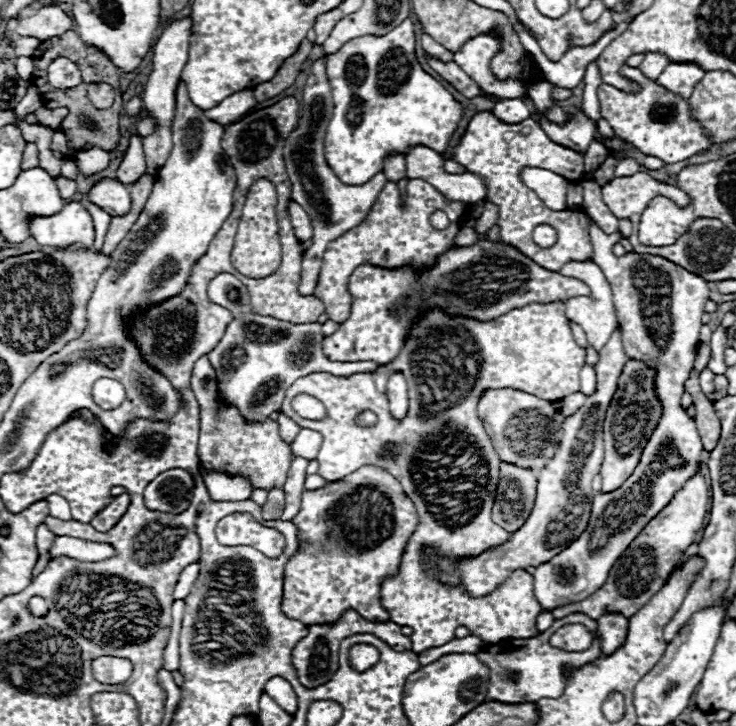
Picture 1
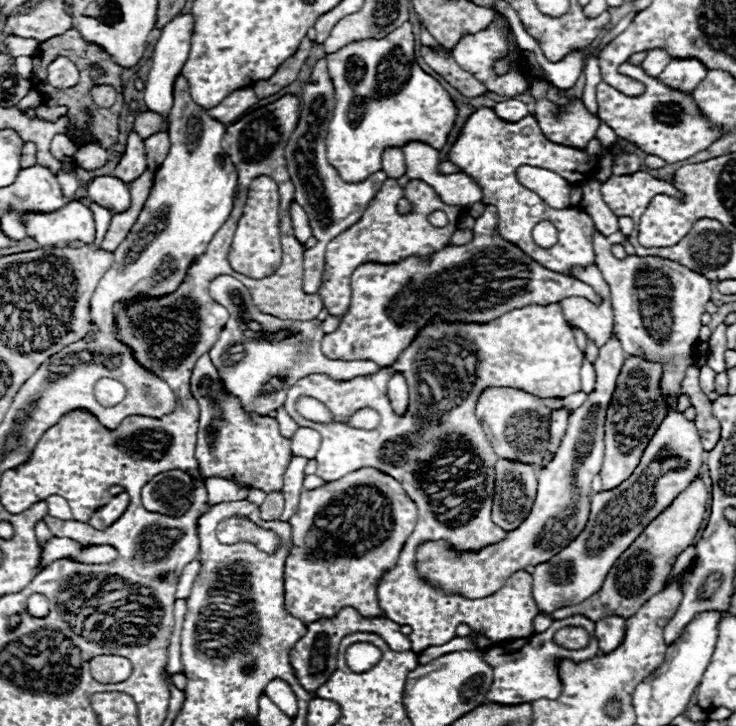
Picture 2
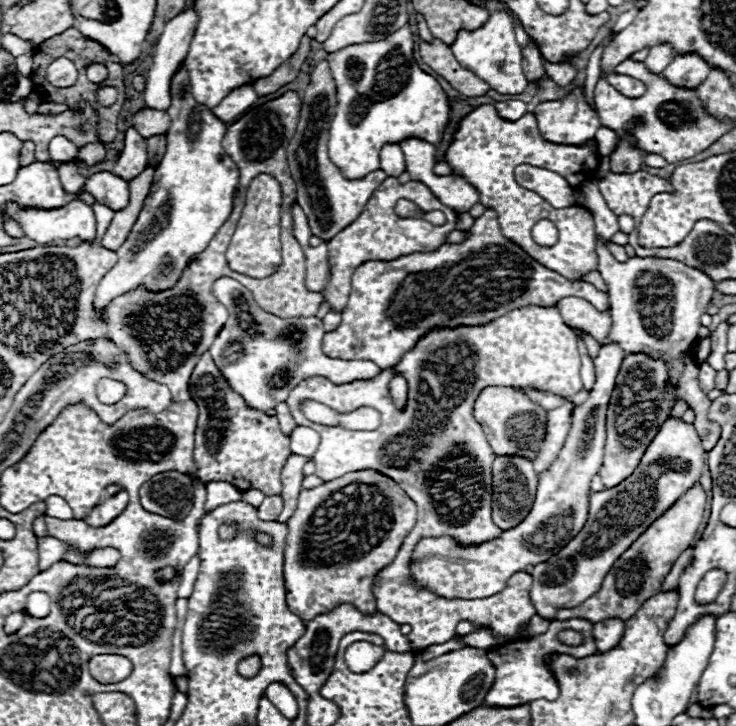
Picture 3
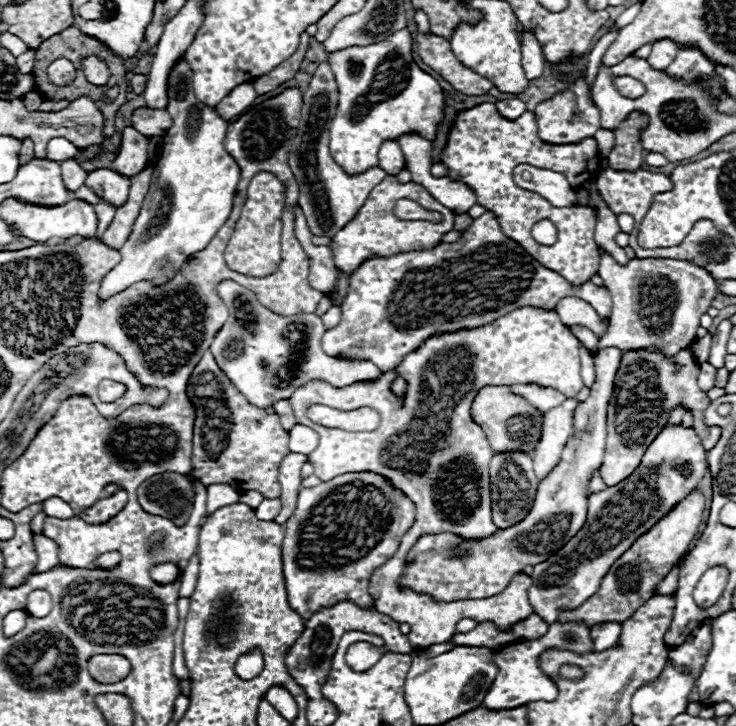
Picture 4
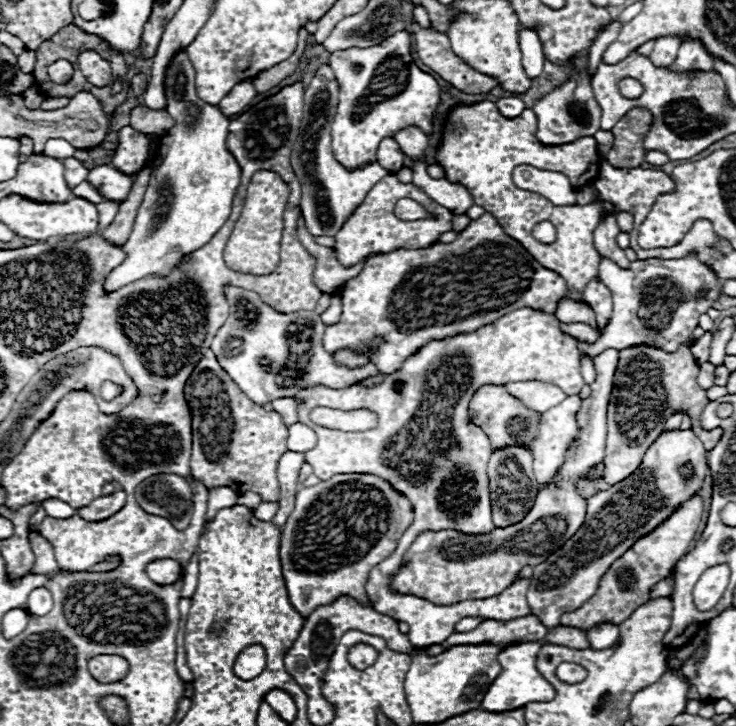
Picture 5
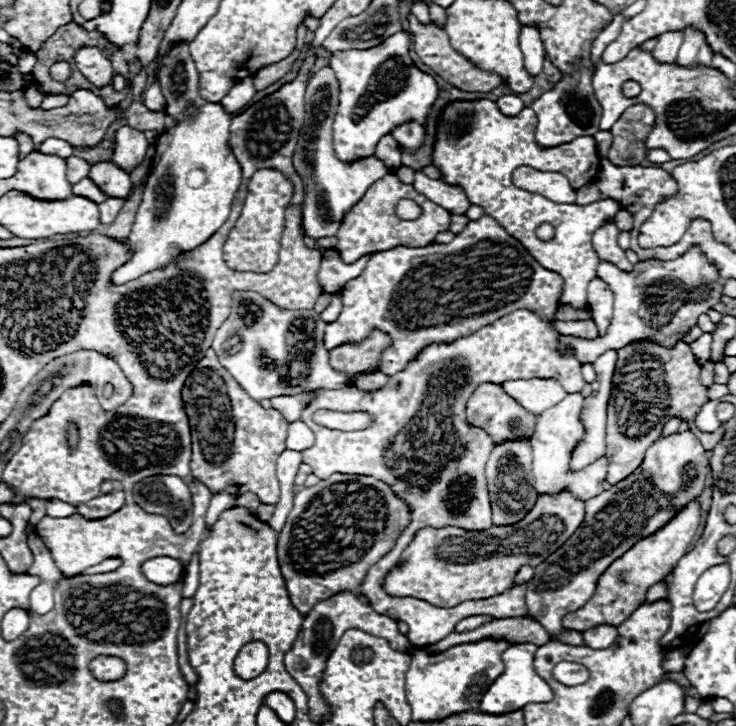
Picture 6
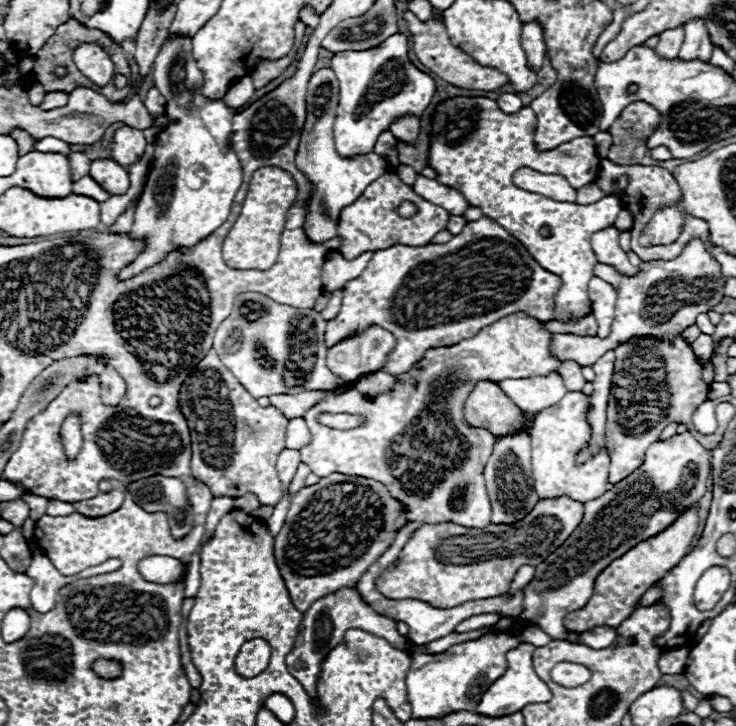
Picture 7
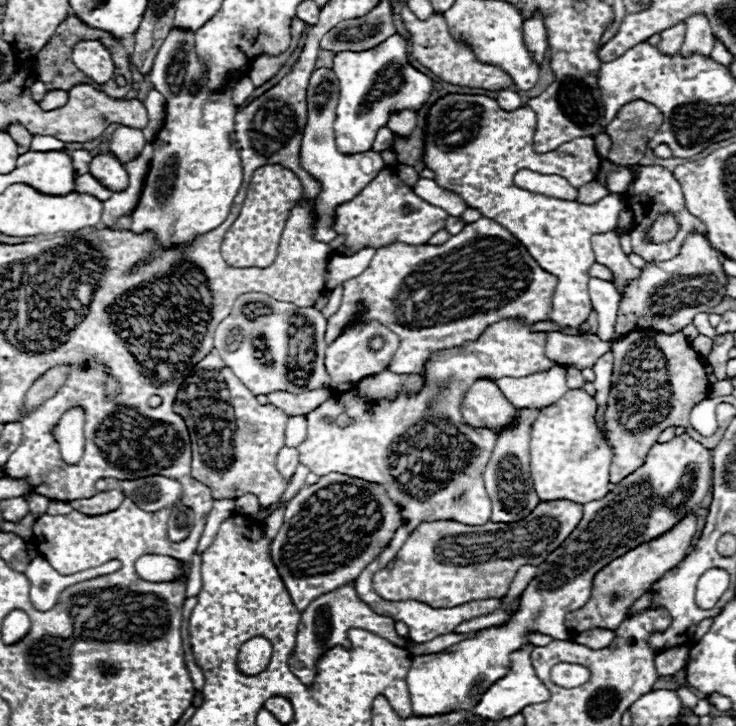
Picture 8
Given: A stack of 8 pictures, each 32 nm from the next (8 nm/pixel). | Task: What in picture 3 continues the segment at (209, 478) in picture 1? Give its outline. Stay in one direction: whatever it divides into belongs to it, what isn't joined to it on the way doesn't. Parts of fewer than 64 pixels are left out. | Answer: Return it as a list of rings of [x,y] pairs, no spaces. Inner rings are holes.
[[[208,482],[208,500],[206,500],[206,510],[216,508],[218,504],[228,504],[228,502],[238,502],[244,496],[244,490],[238,490],[230,482]]]

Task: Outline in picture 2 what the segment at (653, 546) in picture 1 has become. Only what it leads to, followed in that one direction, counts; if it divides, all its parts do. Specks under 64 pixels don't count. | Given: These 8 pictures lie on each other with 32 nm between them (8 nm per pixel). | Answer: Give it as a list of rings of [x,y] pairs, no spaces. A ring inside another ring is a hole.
[[[698,476],[690,482],[690,486],[686,490],[682,490],[674,498],[674,502],[660,516],[656,516],[644,528],[644,532],[638,536],[638,540],[634,540],[634,544],[618,558],[614,568],[608,572],[606,582],[594,596],[590,596],[588,600],[580,602],[580,604],[558,608],[554,612],[554,618],[560,620],[562,616],[584,614],[584,616],[590,616],[590,620],[598,622],[602,616],[610,616],[610,614],[616,614],[622,618],[634,616],[642,604],[646,604],[654,594],[658,594],[664,588],[666,578],[670,576],[672,566],[674,566],[676,558],[680,556],[680,552],[684,552],[688,546],[692,546],[696,542],[696,534],[702,526],[706,506],[708,506],[708,490],[706,490],[702,478]]]

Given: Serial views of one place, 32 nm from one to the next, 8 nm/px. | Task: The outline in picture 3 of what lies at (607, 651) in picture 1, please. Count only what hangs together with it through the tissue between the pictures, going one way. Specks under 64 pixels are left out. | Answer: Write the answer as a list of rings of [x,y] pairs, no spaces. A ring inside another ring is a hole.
[[[610,618],[610,620],[602,620],[598,624],[594,624],[594,640],[600,652],[608,652],[612,648],[616,648],[622,640],[622,632],[624,632],[624,622],[618,618]]]

